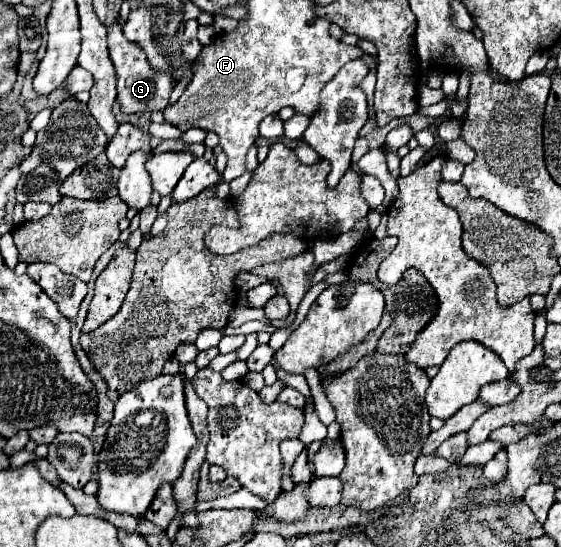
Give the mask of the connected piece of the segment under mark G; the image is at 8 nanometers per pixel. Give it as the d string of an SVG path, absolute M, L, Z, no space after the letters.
M116 19L112 25L106 27L108 29L108 47L110 47L110 59L116 67L116 75L118 75L118 103L122 107L124 113L152 113L152 111L164 111L168 105L168 97L174 89L174 73L160 73L154 71L148 65L148 59L144 55L144 51L136 45L130 43L124 33L122 33L122 25Z

